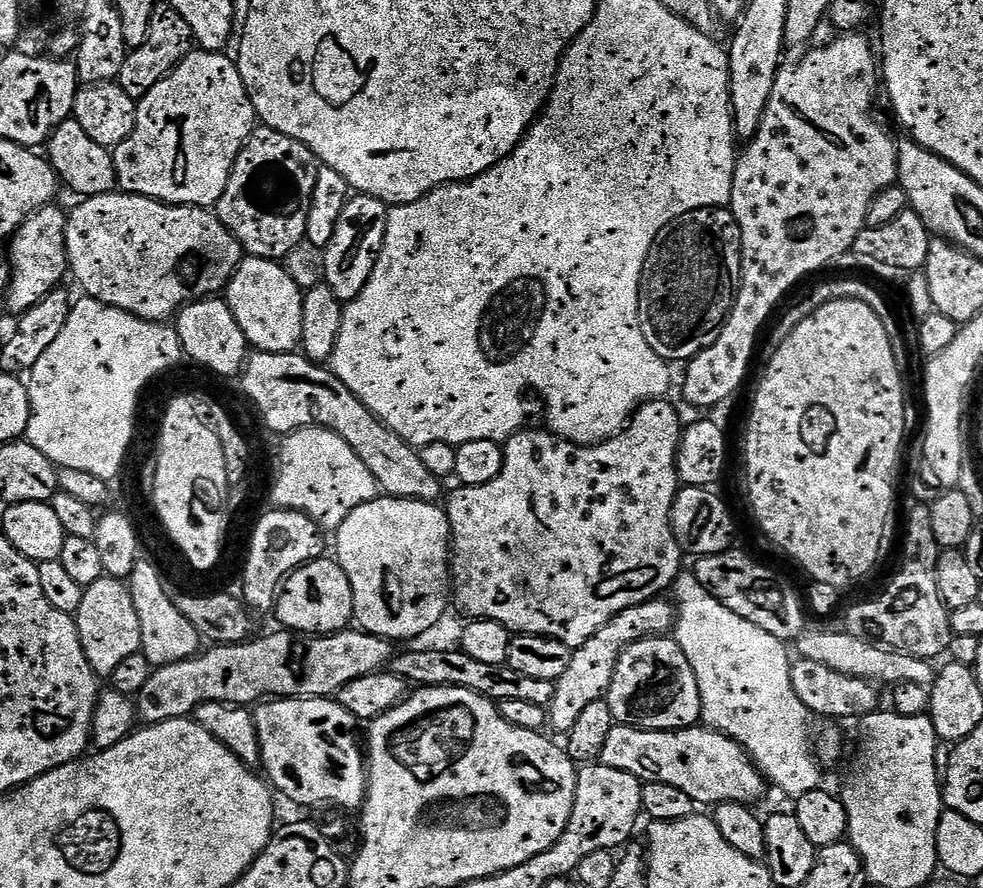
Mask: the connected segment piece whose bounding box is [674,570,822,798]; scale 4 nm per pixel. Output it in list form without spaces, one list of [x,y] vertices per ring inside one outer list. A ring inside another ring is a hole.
[[[681,571],[676,577],[674,593],[678,605],[674,625],[674,639],[682,646],[682,654],[686,654],[690,667],[694,670],[694,678],[698,678],[700,691],[700,720],[714,732],[728,736],[743,746],[752,761],[759,768],[765,781],[772,784],[789,798],[802,794],[810,794],[821,787],[821,765],[816,759],[813,741],[808,741],[808,720],[810,713],[806,706],[794,694],[794,686],[790,682],[790,670],[793,657],[788,656],[789,645],[785,641],[774,638],[774,634],[766,634],[766,630],[758,630],[754,622],[746,622],[746,618],[738,618],[734,610],[726,610],[718,598],[691,571]]]

